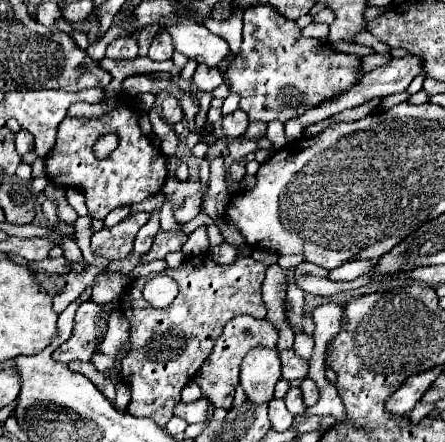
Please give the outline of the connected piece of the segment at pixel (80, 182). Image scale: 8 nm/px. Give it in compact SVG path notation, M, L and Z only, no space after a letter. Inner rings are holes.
M127 95L121 97L123 105L101 119L65 117L57 131L57 143L45 159L49 181L59 187L79 187L87 199L87 209L93 219L105 219L115 207L133 205L153 193L159 193L167 179L167 157L141 133L135 117L135 99ZM105 133L119 135L119 147L107 159L97 159L91 147Z

